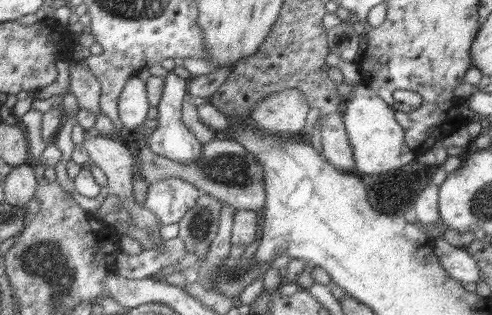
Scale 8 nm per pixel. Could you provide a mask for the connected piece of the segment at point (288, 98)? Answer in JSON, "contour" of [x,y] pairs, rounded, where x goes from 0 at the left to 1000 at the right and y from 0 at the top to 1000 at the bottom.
{"contour":[[[604,279],[549,295],[508,346],[516,394],[549,422],[589,429],[610,422],[622,387],[628,337]]]}

